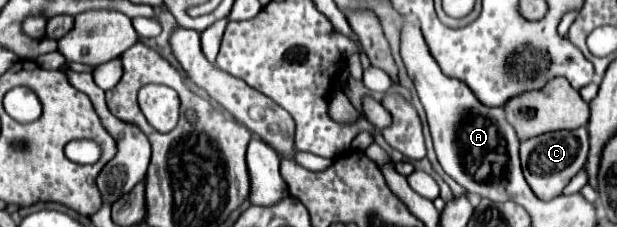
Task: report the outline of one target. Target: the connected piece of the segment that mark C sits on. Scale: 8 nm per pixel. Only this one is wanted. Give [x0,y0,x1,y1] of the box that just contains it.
[521,127,589,201]

